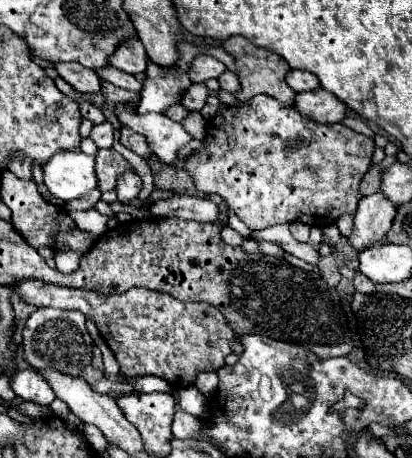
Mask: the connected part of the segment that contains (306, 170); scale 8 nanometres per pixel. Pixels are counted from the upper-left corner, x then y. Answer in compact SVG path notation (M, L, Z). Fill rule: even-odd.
M256 95L248 103L238 107L224 107L208 123L206 147L186 161L186 169L192 173L194 185L206 195L220 195L236 211L236 215L254 231L278 225L302 221L312 227L328 227L344 213L356 213L360 201L360 181L372 165L374 141L366 135L352 131L342 123L322 125L294 107L268 97Z

